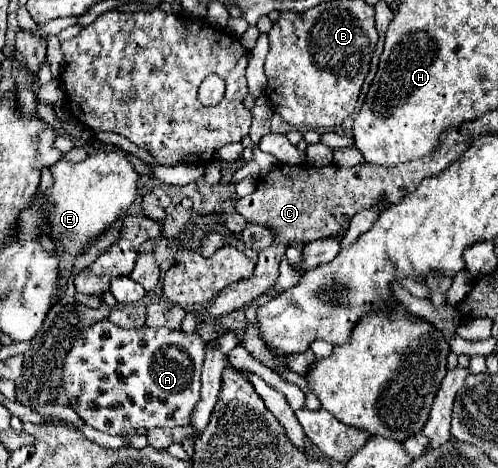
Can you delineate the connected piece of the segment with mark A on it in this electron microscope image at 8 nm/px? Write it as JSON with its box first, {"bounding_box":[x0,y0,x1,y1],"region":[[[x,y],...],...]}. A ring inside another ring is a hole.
{"bounding_box":[62,321,204,435],"region":[[[100,321],[88,327],[64,357],[62,387],[78,417],[110,435],[138,427],[176,427],[190,423],[192,409],[200,401],[202,365],[204,341],[198,333],[184,335],[166,327],[122,329]]]}

